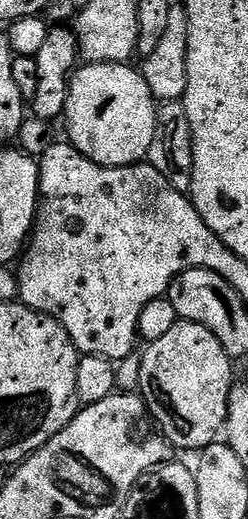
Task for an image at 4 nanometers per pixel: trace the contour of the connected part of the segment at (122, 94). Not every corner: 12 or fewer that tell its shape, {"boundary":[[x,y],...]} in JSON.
{"boundary":[[87,62],[66,139],[106,168],[146,161],[157,101],[130,63]]}

